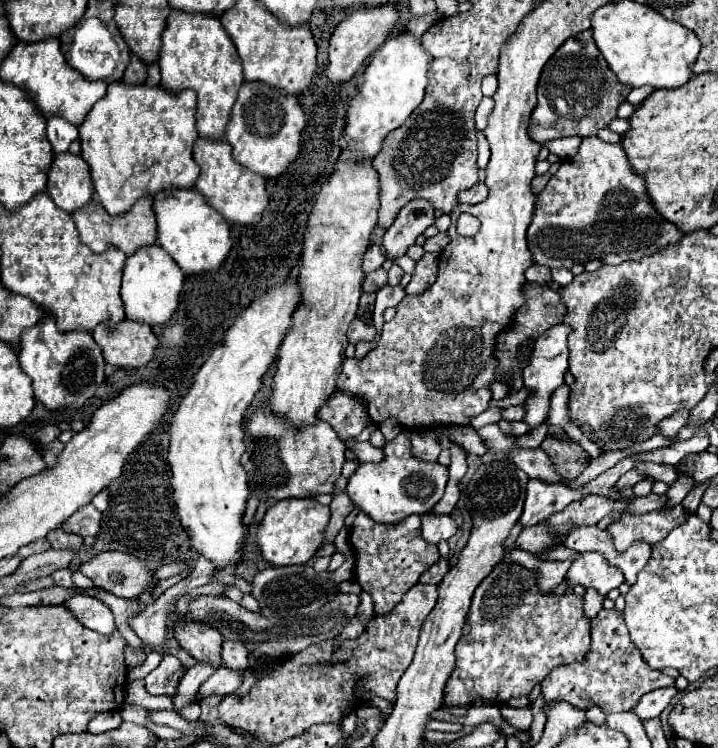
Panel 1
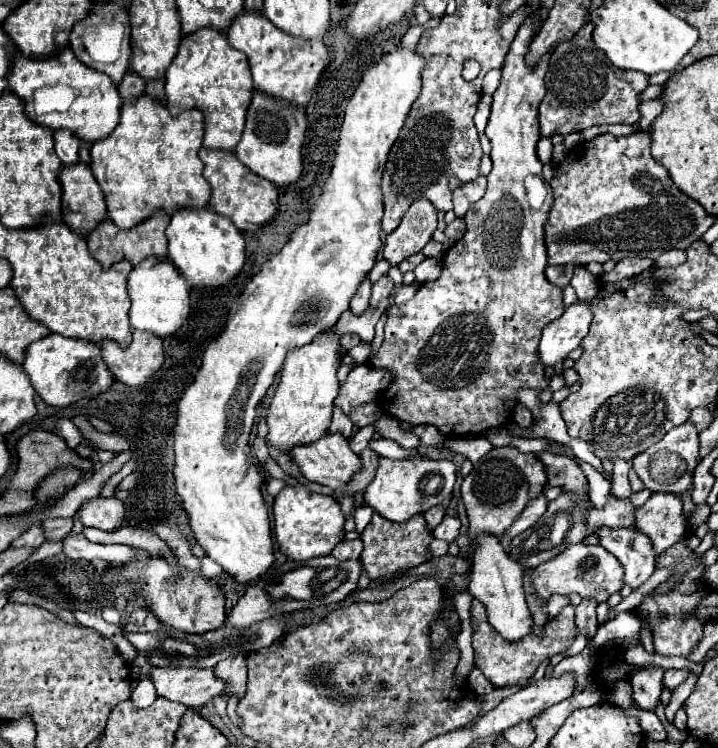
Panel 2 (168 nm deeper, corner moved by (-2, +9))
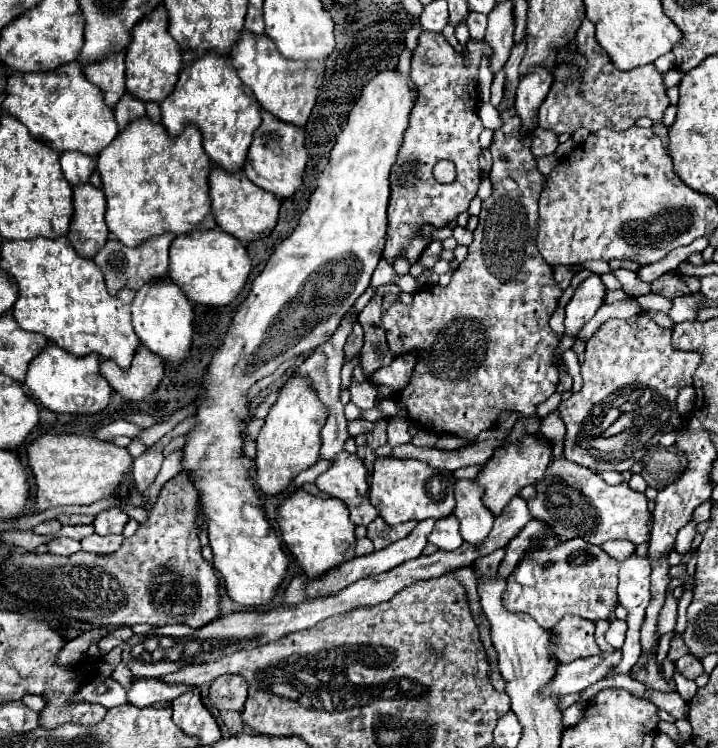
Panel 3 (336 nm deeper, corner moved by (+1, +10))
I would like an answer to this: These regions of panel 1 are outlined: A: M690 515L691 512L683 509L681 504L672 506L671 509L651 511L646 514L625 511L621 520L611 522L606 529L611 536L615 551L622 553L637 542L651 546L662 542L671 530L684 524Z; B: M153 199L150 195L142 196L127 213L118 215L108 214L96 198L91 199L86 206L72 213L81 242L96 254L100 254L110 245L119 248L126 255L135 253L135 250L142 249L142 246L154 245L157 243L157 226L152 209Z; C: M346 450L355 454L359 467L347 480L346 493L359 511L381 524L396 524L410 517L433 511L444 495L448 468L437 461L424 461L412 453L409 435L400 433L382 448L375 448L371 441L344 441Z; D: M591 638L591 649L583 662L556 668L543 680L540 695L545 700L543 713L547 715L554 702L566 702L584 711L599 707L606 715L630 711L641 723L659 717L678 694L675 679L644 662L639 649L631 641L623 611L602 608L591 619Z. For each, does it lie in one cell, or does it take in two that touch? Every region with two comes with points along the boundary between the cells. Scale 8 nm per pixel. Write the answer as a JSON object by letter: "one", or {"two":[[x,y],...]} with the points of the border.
{"A":"one","B":"one","C":{"two":[[382,448],[382,457],[378,461],[360,463]]},"D":{"two":[[674,685],[658,687],[645,693],[630,711]]}}

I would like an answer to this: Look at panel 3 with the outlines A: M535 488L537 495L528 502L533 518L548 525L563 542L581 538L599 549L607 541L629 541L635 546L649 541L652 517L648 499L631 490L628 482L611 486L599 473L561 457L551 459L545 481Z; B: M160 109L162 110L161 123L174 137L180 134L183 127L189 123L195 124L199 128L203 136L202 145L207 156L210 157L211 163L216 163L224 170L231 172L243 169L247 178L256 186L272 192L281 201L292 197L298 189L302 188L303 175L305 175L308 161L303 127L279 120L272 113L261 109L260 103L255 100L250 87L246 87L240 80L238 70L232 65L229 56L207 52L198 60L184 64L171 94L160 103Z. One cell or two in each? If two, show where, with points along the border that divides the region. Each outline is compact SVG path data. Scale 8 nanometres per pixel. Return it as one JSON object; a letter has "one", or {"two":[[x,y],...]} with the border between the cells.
{"A":"one","B":{"two":[[260,108],[260,121],[254,129],[246,152],[246,159],[242,165],[243,168]]}}

